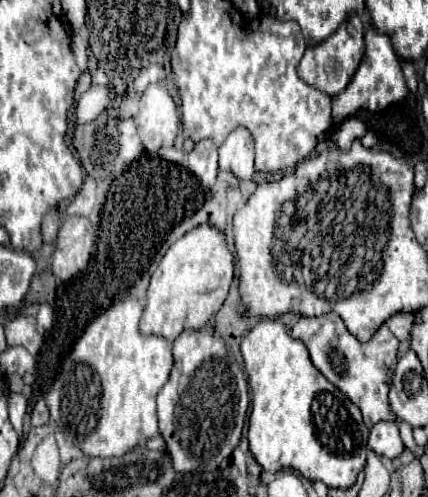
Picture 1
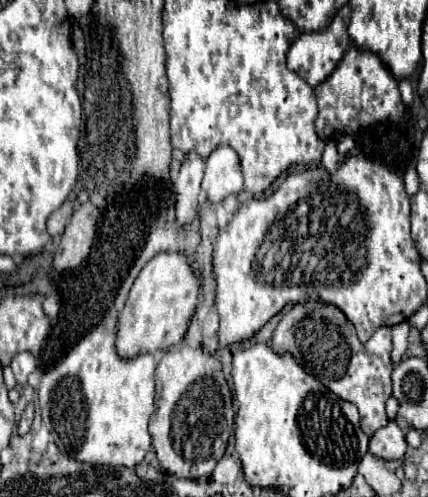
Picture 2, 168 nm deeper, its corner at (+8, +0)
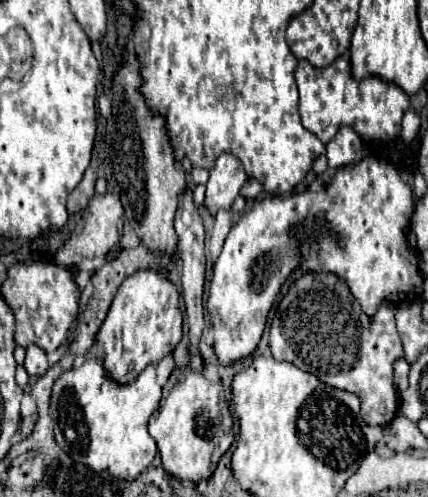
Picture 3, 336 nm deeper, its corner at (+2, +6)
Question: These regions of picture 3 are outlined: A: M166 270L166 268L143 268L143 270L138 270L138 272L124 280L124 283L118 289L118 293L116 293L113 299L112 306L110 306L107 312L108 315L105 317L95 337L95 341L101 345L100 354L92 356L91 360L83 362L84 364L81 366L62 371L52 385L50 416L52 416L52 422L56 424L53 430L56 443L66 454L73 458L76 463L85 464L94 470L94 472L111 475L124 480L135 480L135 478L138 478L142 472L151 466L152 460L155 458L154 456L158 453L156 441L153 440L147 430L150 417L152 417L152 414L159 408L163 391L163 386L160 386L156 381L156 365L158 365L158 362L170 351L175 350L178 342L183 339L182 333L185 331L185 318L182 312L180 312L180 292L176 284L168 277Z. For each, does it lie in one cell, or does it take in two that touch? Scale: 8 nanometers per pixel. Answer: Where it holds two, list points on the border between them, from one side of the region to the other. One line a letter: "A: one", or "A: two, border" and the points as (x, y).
A: two, border (100, 354), (108, 373), (116, 380), (132, 380), (149, 363), (155, 365)

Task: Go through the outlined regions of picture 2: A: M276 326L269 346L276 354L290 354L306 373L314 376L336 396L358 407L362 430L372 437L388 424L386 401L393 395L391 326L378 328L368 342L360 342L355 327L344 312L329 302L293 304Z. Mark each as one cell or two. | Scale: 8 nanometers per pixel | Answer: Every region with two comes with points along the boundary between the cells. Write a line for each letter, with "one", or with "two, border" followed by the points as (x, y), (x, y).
A: one

